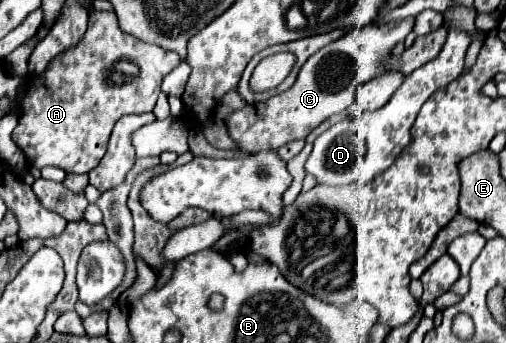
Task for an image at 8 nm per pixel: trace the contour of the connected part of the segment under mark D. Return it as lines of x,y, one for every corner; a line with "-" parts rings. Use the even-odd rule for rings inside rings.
450,29
440,55
430,63
412,71
384,107
380,107
378,111
360,113
356,117
346,117
334,123
324,133
320,133
306,161
306,173
314,175
316,181
324,185
350,185
350,183
366,185
376,175
384,173
394,163
394,159
410,145
412,141
410,129
416,121
420,107
438,89
446,89
454,79
460,77
468,45
470,45
468,35
464,35
462,31

